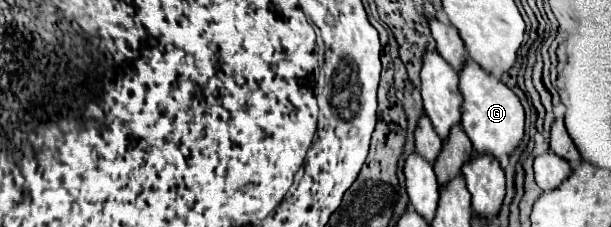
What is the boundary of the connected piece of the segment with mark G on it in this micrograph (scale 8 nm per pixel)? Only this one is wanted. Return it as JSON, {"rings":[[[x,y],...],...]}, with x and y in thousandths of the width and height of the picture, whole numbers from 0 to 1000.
{"rings":[[[769,247],[750,317],[750,396],[756,414],[756,564],[776,634],[779,670],[799,670],[815,705],[831,687],[858,599],[858,476],[848,423],[822,370],[818,344],[792,317]]]}

